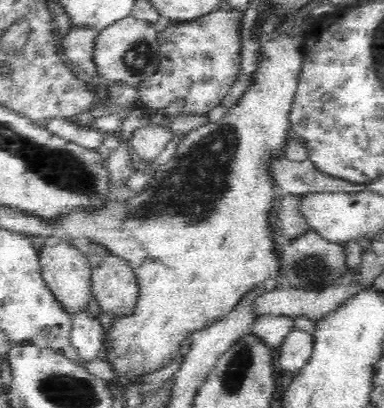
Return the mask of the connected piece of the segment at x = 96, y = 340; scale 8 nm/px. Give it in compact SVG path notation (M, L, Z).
M87 307L76 310L72 321L70 343L75 347L78 357L82 361L96 359L103 349L102 323L88 311Z

